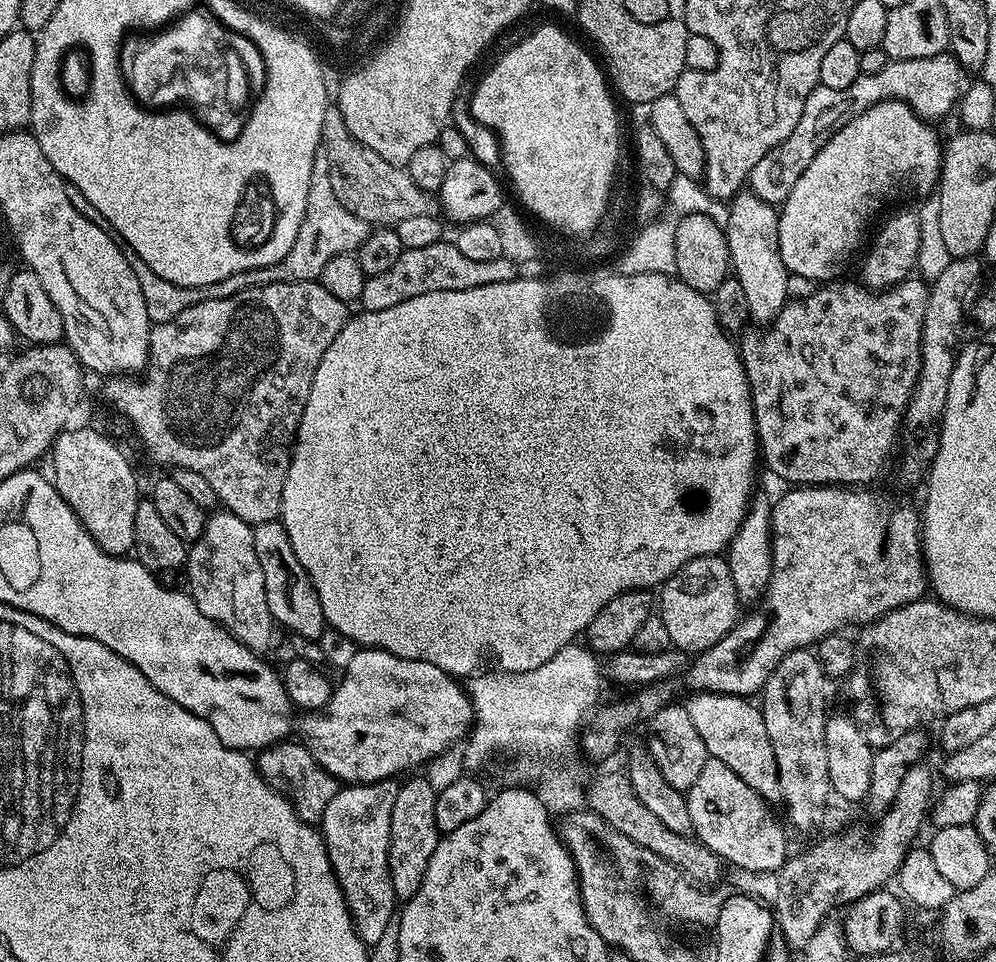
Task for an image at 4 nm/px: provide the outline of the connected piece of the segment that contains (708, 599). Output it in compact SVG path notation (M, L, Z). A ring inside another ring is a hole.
M720 554L694 558L690 562L686 562L686 566L682 566L669 580L664 581L659 592L658 615L662 622L666 624L671 647L678 648L680 651L689 654L699 654L718 643L736 625L738 619L736 610L739 606L742 606L742 601L735 590L734 580L731 577L727 559Z

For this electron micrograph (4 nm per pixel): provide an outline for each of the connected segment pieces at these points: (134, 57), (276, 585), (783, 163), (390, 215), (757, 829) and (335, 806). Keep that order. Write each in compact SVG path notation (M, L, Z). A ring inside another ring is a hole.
M190 14L182 22L178 22L168 34L164 32L160 38L154 40L122 40L120 43L120 73L124 79L124 88L128 90L130 98L136 97L136 92L146 98L145 108L149 112L163 112L170 110L170 102L178 102L180 79L174 68L184 66L184 52L190 50L192 54L200 50L200 42L218 36L214 22L220 21L215 14Z
M279 519L255 525L252 533L258 562L262 562L262 578L266 578L266 606L270 606L273 621L279 627L281 624L282 627L289 628L292 636L319 641L326 631L322 602L318 602L318 594L306 570L302 570L302 562L298 562L294 546L290 546L290 534L286 534Z
M948 52L930 58L906 58L905 60L889 60L882 70L874 74L861 74L846 90L830 90L830 86L817 86L810 90L810 98L806 98L806 106L802 106L802 118L798 118L798 126L794 126L794 134L786 138L766 158L762 158L754 166L748 176L747 187L762 202L773 206L783 204L784 199L794 190L794 182L802 178L802 170L814 162L814 154L830 142L830 138L846 122L850 122L858 114L862 114L870 106L883 100L893 98L904 100L923 120L936 122L957 107L962 83L962 71L959 62Z
M330 106L324 112L320 143L323 155L328 158L330 186L334 186L334 194L338 198L338 202L342 202L342 206L346 206L346 210L350 210L350 214L362 218L370 226L394 226L398 222L402 222L406 218L414 218L418 214L441 215L439 199L433 193L422 190L401 165L386 162L386 158L378 158L378 154L374 154L374 150L362 146L362 142L358 142L352 137L350 130L346 130L346 122L342 122L340 109L335 106Z
M709 759L702 766L702 774L686 793L688 817L692 823L695 839L720 857L725 865L733 864L744 872L779 873L790 855L784 841L784 828L772 817L769 801L760 796L730 766Z
M395 779L373 784L349 784L326 806L318 828L330 858L336 880L352 915L356 933L371 946L382 938L383 931L398 912L394 882L390 882L388 851L390 850L390 818L400 784ZM397 907L397 908L396 908ZM393 915L393 916L392 916Z

